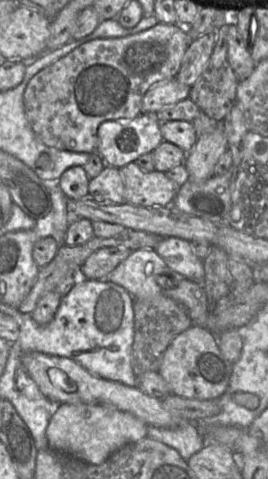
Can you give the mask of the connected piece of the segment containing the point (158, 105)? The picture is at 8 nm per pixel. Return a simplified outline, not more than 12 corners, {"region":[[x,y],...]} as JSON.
{"region":[[176,78],[152,86],[142,113],[157,113],[189,97],[191,88]]}

